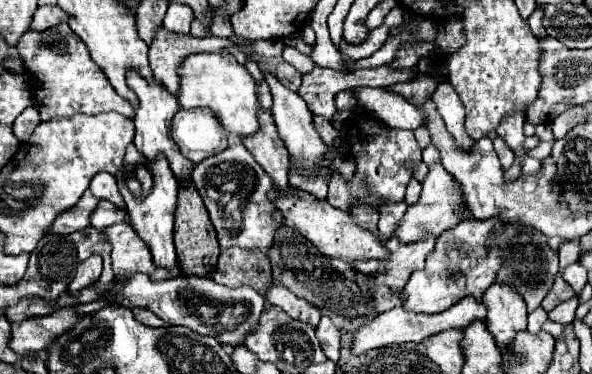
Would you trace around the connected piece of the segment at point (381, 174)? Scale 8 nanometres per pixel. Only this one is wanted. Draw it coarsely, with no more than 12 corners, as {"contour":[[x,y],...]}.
{"contour":[[359,118],[345,136],[355,174],[327,202],[401,202],[423,162],[413,130]]}

